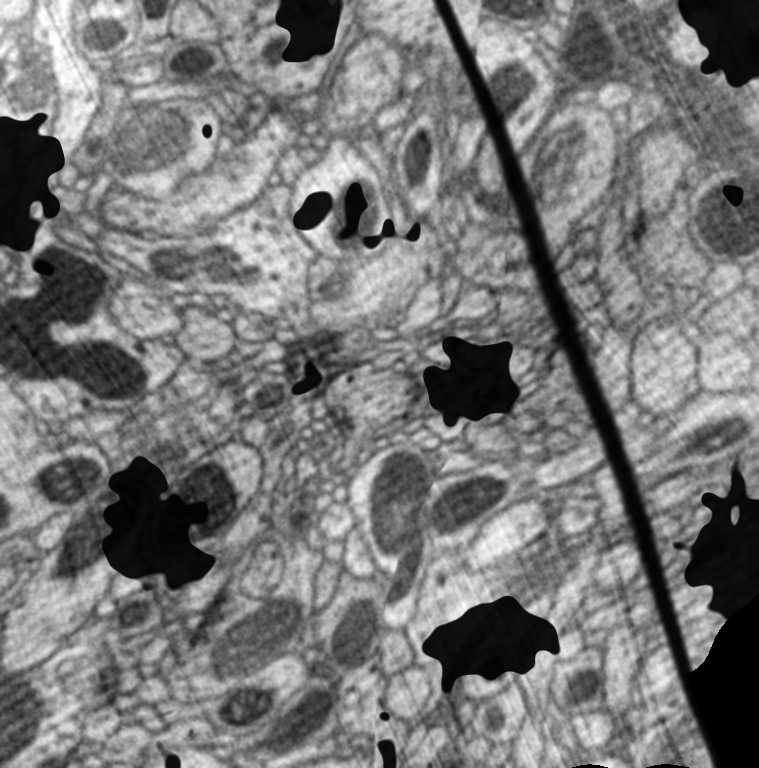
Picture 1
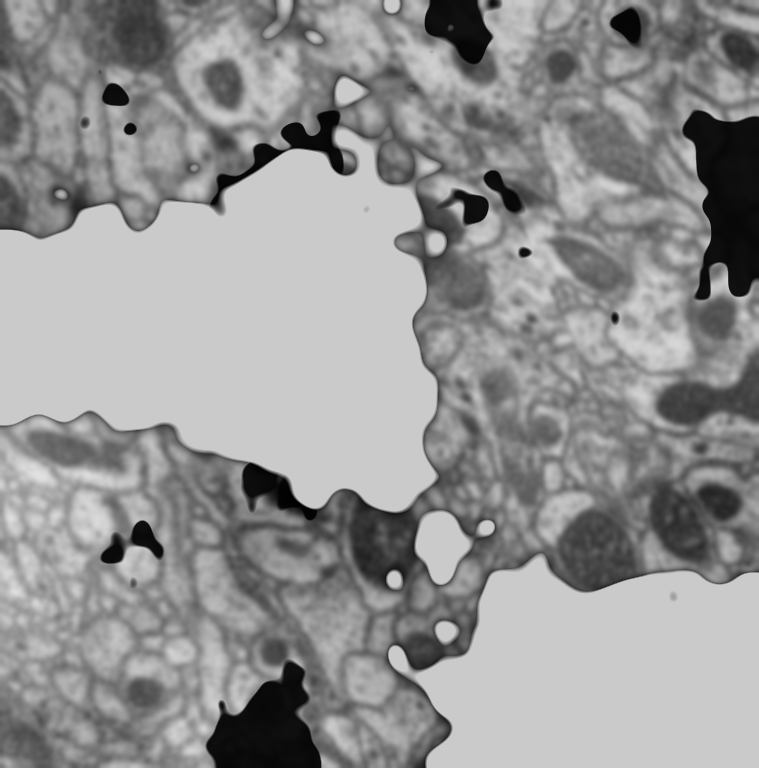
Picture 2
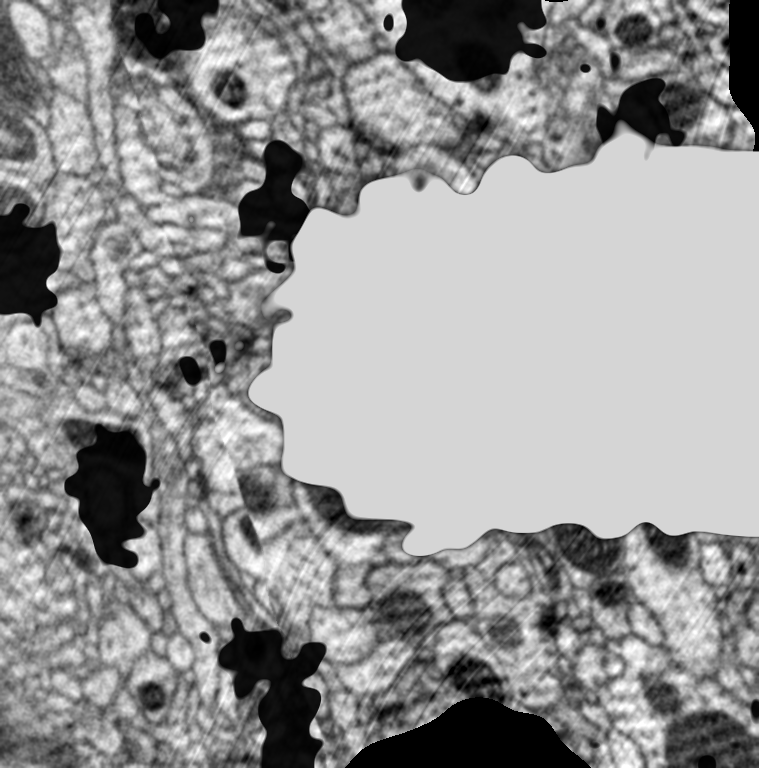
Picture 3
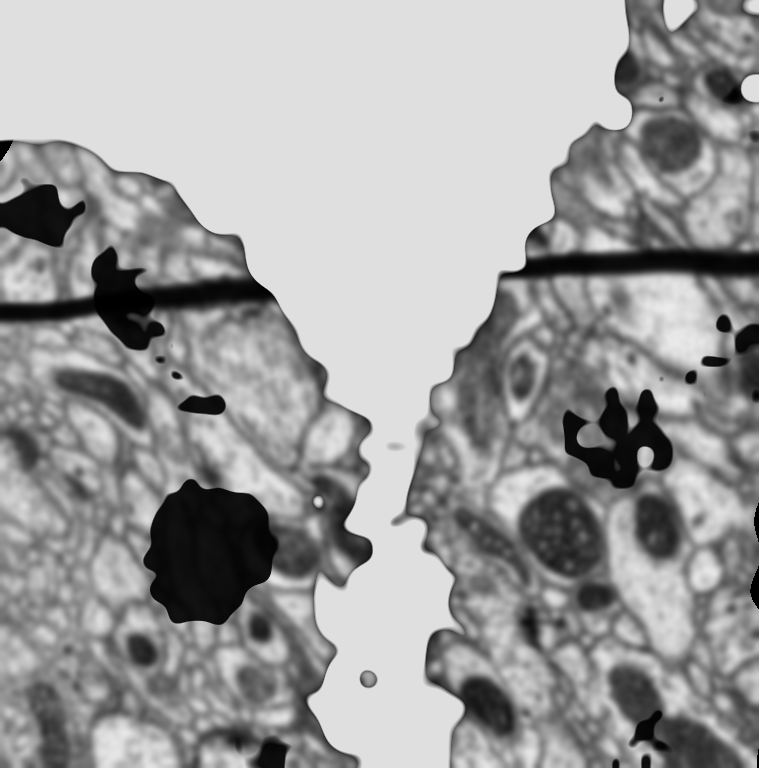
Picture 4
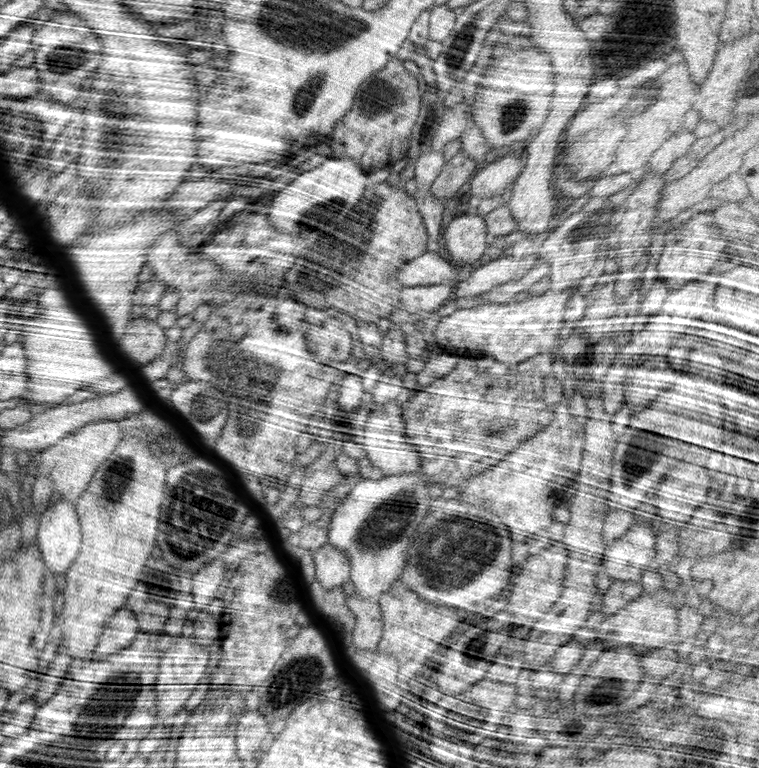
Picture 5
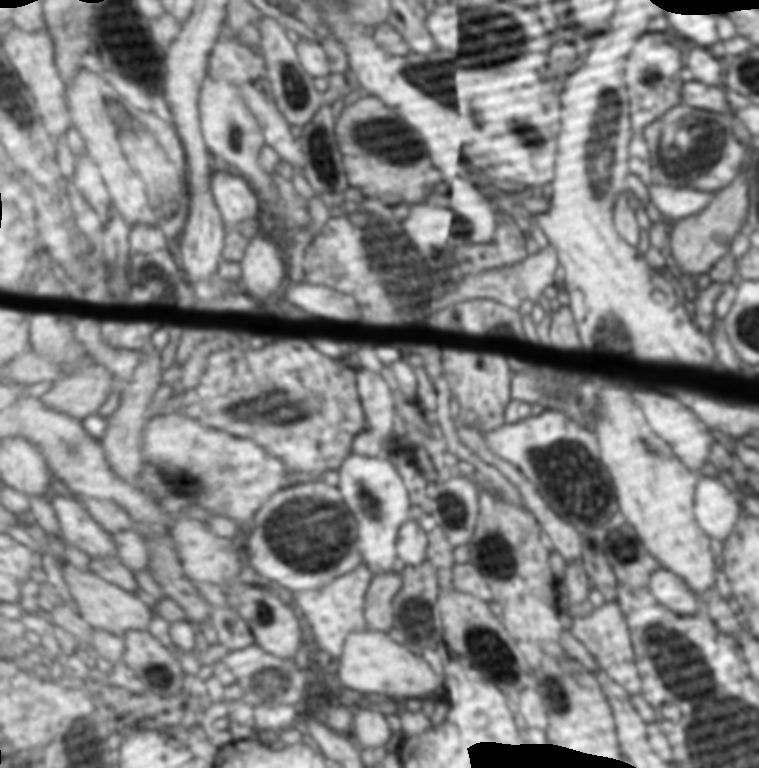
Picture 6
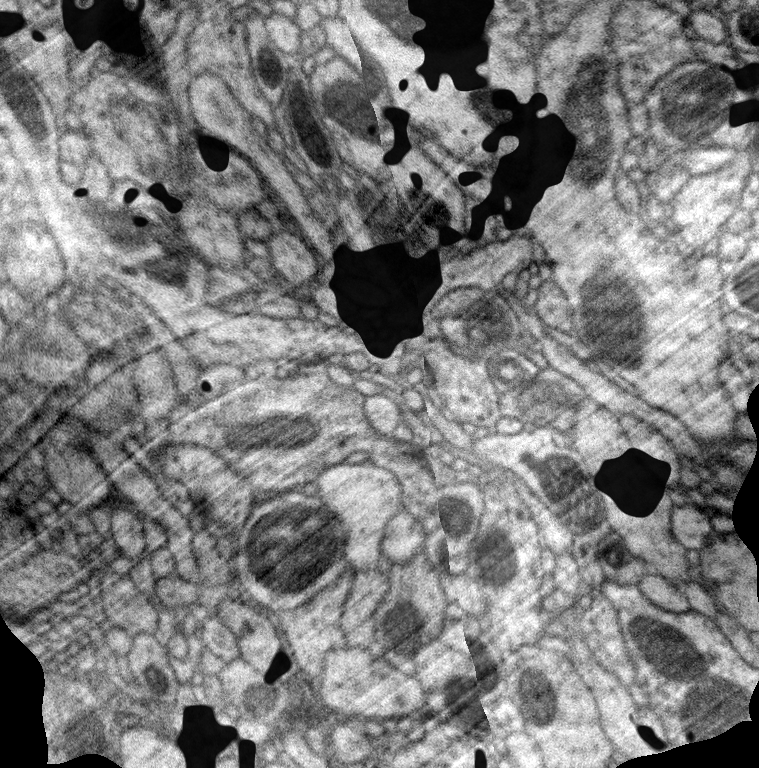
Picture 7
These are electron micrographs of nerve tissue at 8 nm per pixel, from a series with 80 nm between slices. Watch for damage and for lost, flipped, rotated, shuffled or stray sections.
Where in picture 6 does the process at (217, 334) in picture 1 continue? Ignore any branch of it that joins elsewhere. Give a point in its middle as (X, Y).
(565, 339)

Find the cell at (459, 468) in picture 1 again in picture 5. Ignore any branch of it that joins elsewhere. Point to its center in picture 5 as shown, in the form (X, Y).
(383, 441)

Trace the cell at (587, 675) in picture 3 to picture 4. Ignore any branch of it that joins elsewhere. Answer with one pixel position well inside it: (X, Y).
(570, 665)

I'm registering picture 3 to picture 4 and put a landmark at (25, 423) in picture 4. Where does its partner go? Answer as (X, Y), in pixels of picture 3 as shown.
(38, 489)

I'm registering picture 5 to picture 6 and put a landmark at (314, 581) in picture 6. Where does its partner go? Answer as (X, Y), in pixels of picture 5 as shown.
(439, 602)

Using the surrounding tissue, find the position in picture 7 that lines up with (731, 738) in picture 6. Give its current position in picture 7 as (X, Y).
(725, 715)

